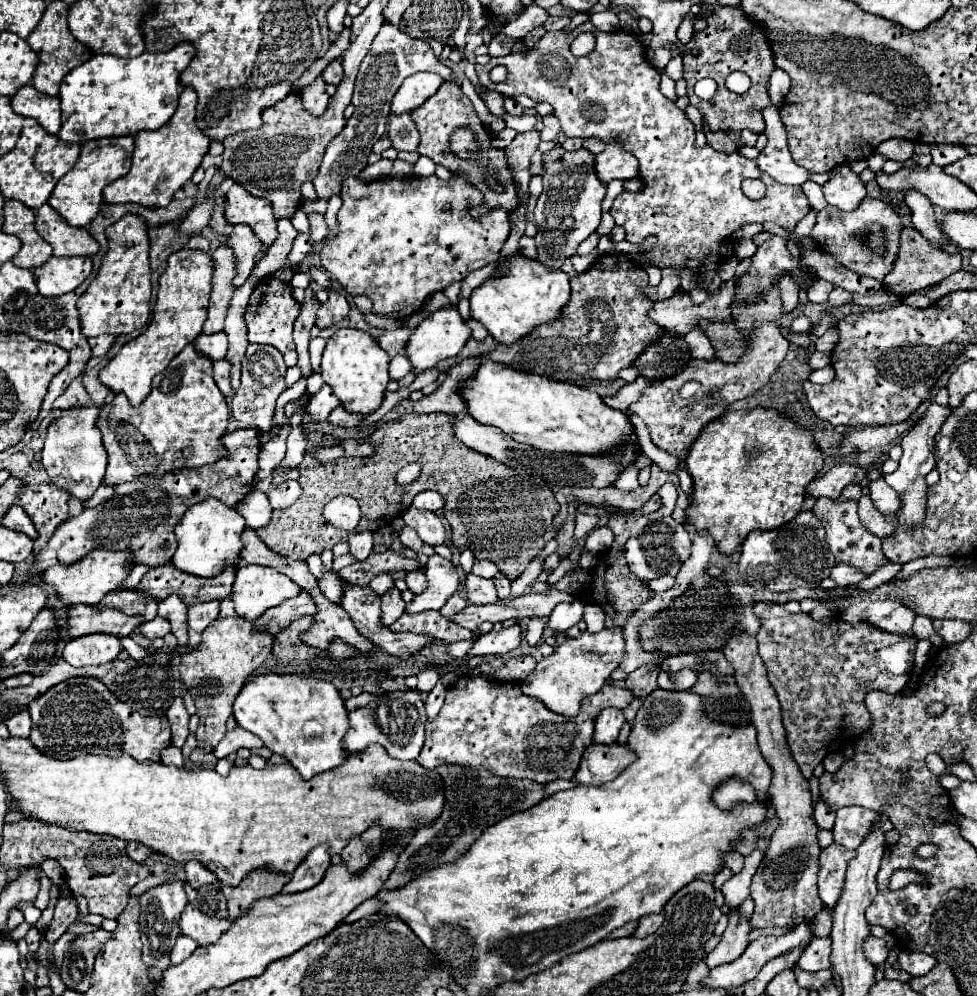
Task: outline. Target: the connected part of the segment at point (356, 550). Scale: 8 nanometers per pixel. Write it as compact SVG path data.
M351 531L347 543L349 543L351 555L355 555L359 561L363 561L363 559L367 559L371 555L371 549L373 549L373 533Z

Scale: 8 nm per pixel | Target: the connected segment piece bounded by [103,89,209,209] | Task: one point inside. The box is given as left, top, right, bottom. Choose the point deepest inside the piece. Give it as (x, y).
(163, 161)

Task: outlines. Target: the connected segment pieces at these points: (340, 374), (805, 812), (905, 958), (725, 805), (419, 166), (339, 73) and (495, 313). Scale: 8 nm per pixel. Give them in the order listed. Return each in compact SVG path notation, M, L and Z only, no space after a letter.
M339 329L327 341L327 347L323 351L321 377L325 385L329 385L337 395L337 399L341 401L341 407L349 413L369 415L381 407L387 393L387 383L389 383L387 369L389 369L389 355L365 331Z
M747 633L735 635L731 637L731 643L723 647L723 653L727 661L735 665L735 681L751 705L759 749L773 771L769 795L773 809L779 817L779 827L771 835L765 857L751 881L751 897L755 899L751 927L789 927L791 921L811 919L825 907L815 889L821 847L817 843L819 827L813 819L813 799L809 793L809 781L801 775L787 745L779 699L775 689L771 689L771 683L767 681L767 669L757 653L757 639L749 637Z
M903 951L903 953L899 953L899 961L897 963L899 963L901 969L911 973L913 977L923 977L937 965L937 959L933 955L925 955L925 953Z
M731 777L723 781L721 785L717 785L715 793L711 795L711 801L721 811L729 811L739 803L755 803L755 799L757 799L757 791L753 789L751 783L743 781L741 777Z
M419 157L419 161L415 163L415 175L417 177L429 177L435 173L435 163L427 157Z
M339 59L331 61L331 63L325 67L325 71L321 73L321 77L323 77L323 81L325 81L325 83L339 85L339 79L343 77L343 67L341 67L341 61L339 61Z
M515 257L515 261L511 261L511 273L507 277L501 277L499 281L487 279L473 291L469 301L471 317L483 323L497 343L513 345L539 325L559 319L563 315L563 307L569 303L569 297L569 277L563 271L551 273L551 269L543 269L539 261Z

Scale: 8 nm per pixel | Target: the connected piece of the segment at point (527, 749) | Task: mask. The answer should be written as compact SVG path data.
M465 675L461 677L453 687L447 689L445 705L439 711L439 715L433 721L427 721L425 725L425 745L415 759L425 769L435 769L441 763L457 763L467 767L489 767L499 777L527 777L535 783L549 783L553 779L571 779L575 771L579 769L581 755L587 745L593 743L593 723L597 715L605 707L625 709L635 699L633 691L625 687L615 685L603 685L599 693L585 697L581 703L581 711L577 717L563 717L557 713L551 713L549 709L543 709L541 701L535 701L533 697L527 697L521 693L519 683L501 683L491 677L473 677Z

